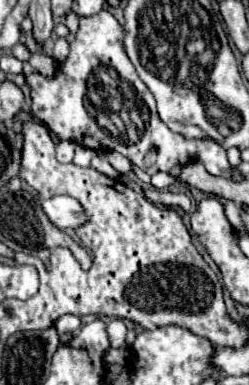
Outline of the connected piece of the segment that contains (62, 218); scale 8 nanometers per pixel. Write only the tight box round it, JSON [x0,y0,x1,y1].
[43,195,87,229]

